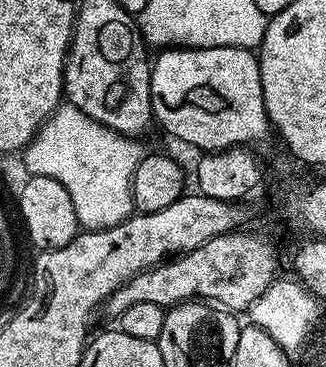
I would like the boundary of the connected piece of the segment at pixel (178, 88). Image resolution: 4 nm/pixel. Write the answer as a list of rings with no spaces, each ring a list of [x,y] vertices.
[[[219,46],[218,48],[198,48],[197,50],[189,50],[187,48],[164,48],[159,51],[160,54],[151,63],[152,71],[152,117],[158,123],[160,121],[160,126],[168,134],[173,134],[176,138],[181,138],[188,146],[197,146],[200,152],[219,152],[221,150],[228,150],[231,146],[243,146],[247,147],[249,144],[256,144],[252,142],[260,142],[264,137],[267,136],[268,130],[270,131],[270,119],[268,117],[268,109],[264,103],[264,89],[262,88],[262,76],[260,75],[260,59],[251,49],[242,46]]]

